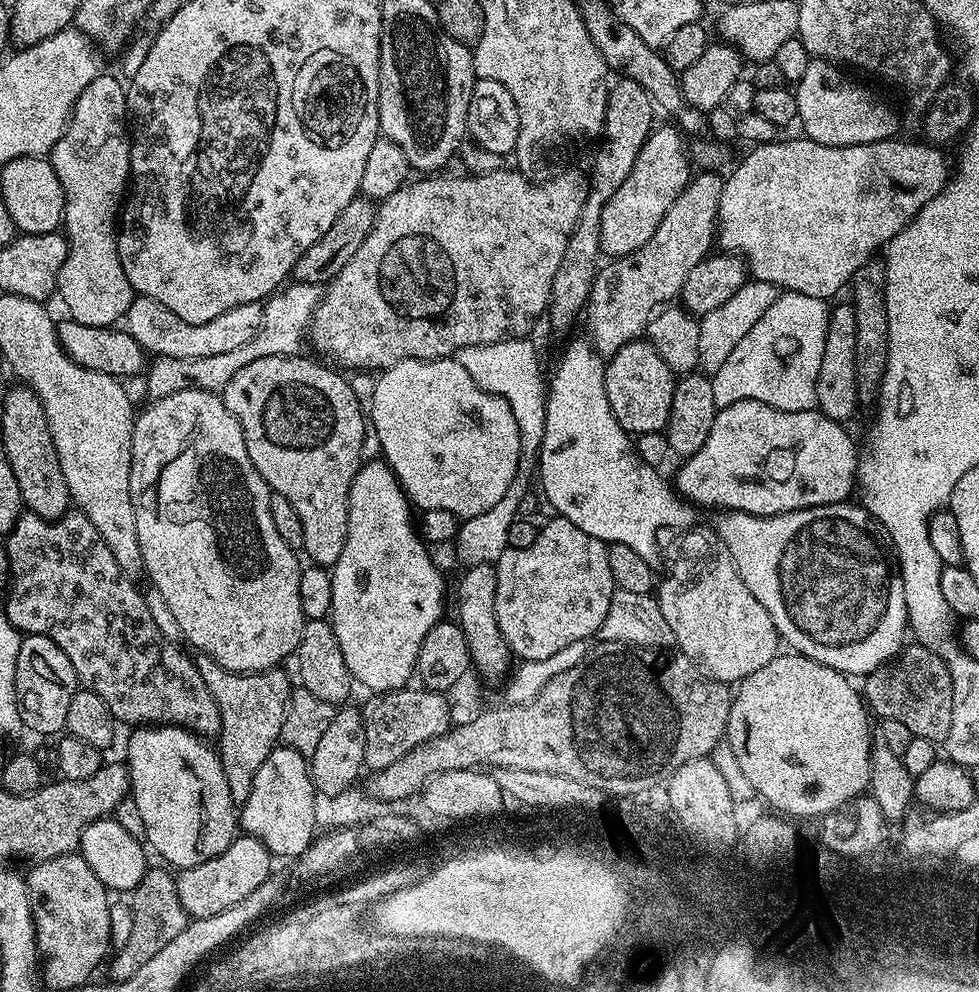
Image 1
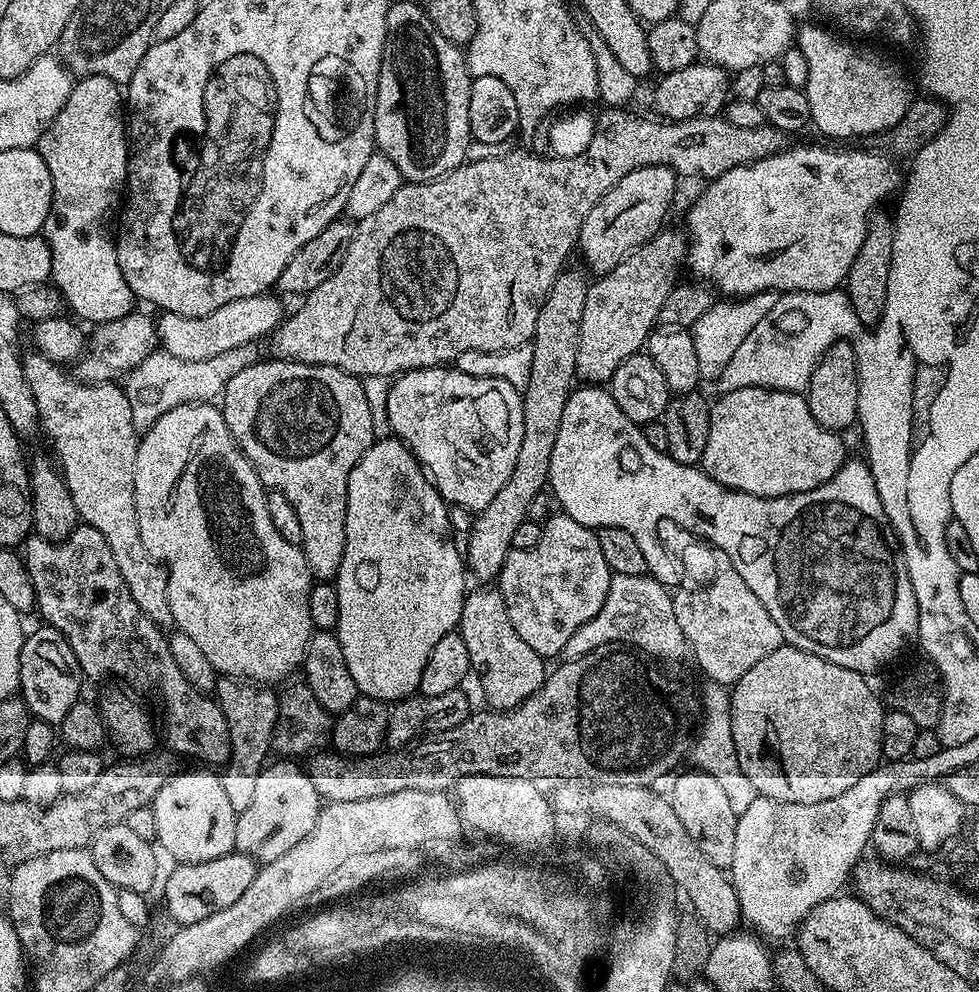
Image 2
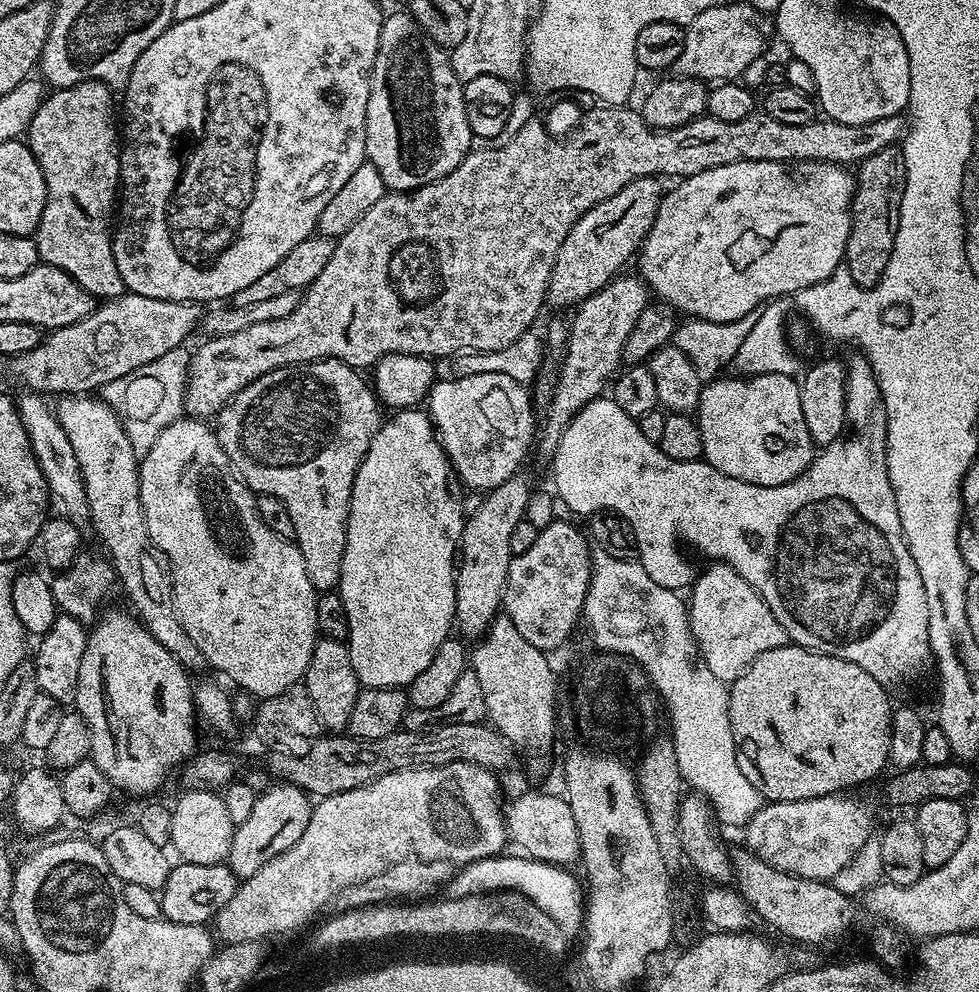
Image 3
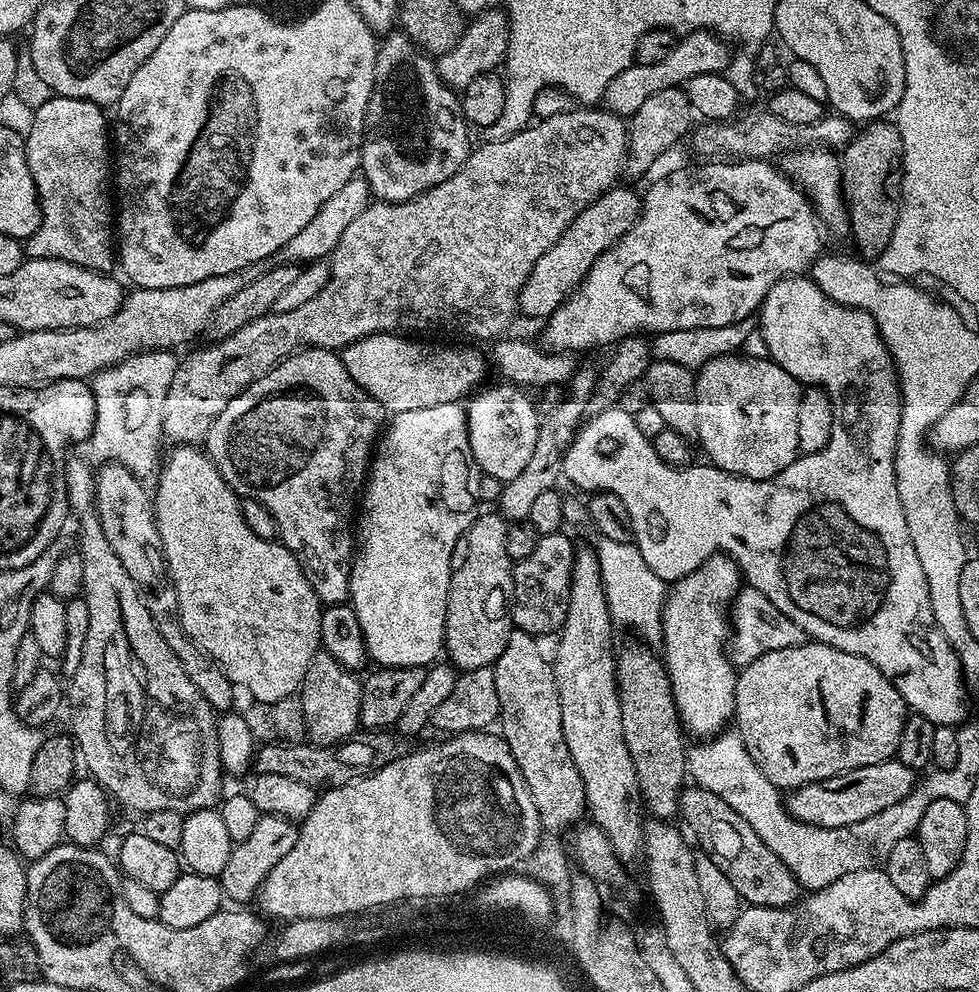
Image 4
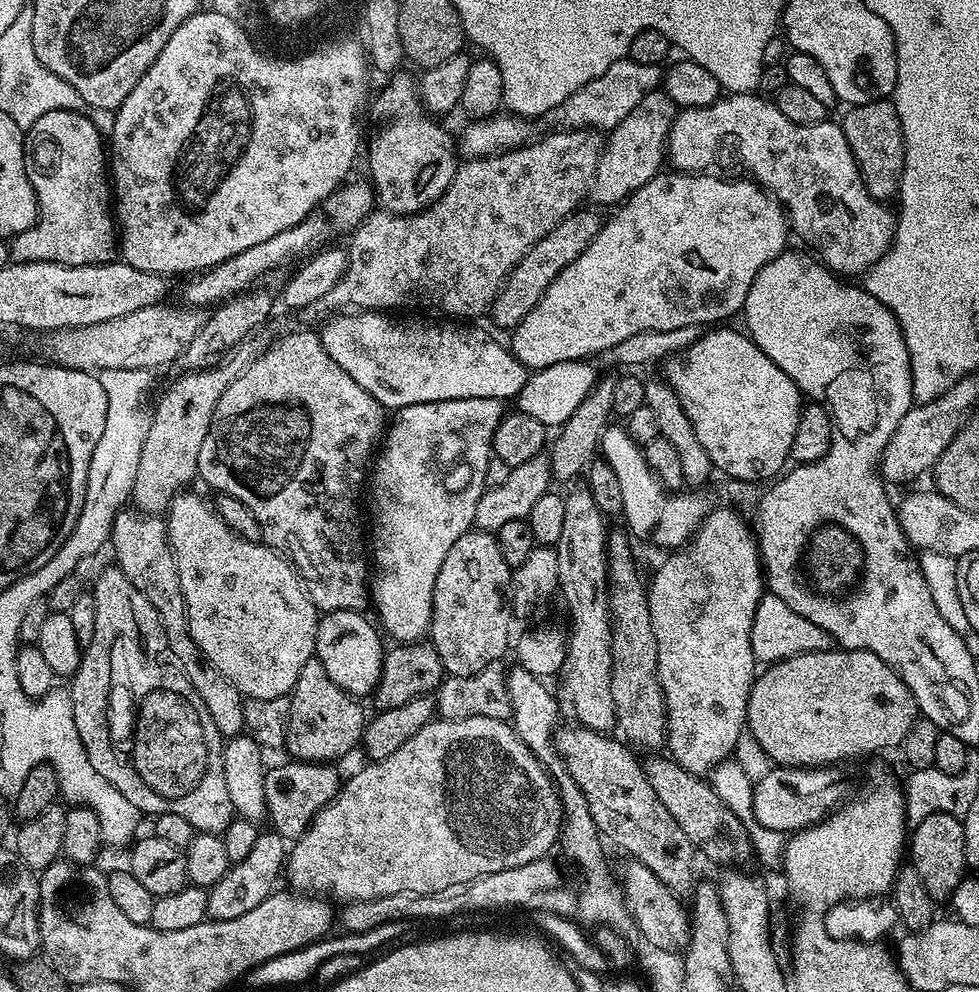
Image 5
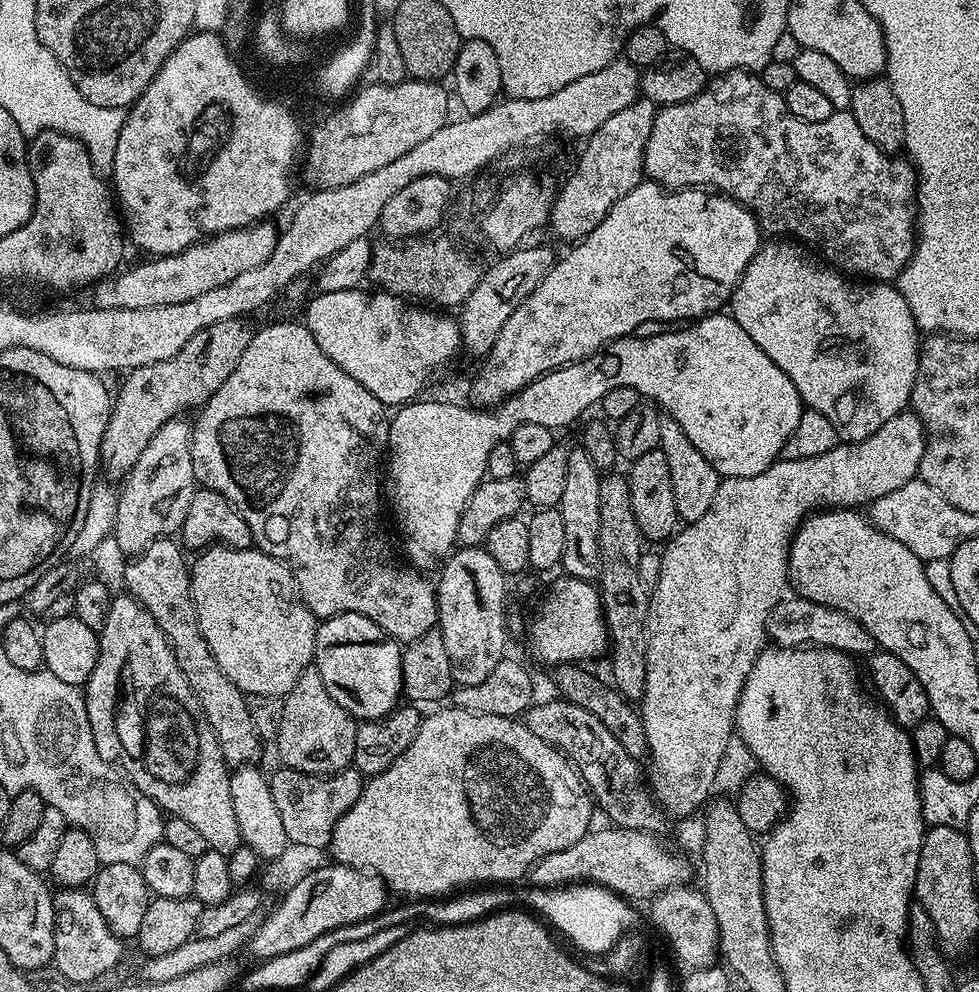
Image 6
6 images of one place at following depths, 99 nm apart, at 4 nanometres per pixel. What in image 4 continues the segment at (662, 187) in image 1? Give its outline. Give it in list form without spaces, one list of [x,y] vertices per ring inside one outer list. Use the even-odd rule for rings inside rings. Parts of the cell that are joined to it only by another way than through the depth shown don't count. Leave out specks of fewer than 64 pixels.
[[[613,186],[608,192],[603,192],[593,204],[586,206],[586,210],[582,210],[576,215],[574,222],[566,226],[558,242],[554,242],[554,246],[550,246],[550,250],[546,250],[546,254],[542,254],[538,262],[534,262],[534,270],[530,270],[530,278],[526,278],[520,291],[518,312],[521,317],[533,316],[534,319],[543,321],[551,316],[561,302],[580,287],[596,259],[640,219],[641,193],[636,193],[632,188],[620,187]]]

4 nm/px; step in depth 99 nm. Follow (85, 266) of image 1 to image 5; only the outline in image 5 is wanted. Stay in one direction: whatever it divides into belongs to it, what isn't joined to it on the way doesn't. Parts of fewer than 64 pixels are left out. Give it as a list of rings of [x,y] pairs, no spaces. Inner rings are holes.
[[[50,110],[50,114],[42,114],[34,126],[26,129],[26,139],[24,141],[24,161],[26,162],[26,174],[32,183],[32,189],[36,195],[38,211],[36,213],[36,222],[31,228],[15,237],[14,252],[16,252],[21,261],[29,260],[49,260],[55,264],[111,264],[118,256],[118,224],[114,219],[114,204],[110,199],[110,176],[109,161],[106,159],[106,140],[102,133],[96,129],[91,115],[83,111],[71,112],[70,110]]]

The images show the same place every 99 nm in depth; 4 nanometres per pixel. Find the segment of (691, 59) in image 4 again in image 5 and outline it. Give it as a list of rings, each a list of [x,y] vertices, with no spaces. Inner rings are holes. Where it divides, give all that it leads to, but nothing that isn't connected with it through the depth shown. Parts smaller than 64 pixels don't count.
[[[627,58],[614,62],[606,74],[598,74],[579,88],[570,98],[566,98],[550,113],[550,120],[553,120],[555,127],[560,130],[569,128],[587,128],[589,130],[611,130],[622,122],[635,110],[646,98],[646,94],[657,91],[662,84],[661,65],[642,66],[642,62],[634,62]]]

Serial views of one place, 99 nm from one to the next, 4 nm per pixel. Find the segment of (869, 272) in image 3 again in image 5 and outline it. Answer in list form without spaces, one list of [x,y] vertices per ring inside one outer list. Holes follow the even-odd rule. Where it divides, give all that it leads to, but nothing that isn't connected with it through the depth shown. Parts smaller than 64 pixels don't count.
[[[891,99],[854,104],[847,109],[842,127],[856,165],[864,176],[866,190],[874,199],[888,202],[899,193],[904,169],[904,135],[898,110]]]

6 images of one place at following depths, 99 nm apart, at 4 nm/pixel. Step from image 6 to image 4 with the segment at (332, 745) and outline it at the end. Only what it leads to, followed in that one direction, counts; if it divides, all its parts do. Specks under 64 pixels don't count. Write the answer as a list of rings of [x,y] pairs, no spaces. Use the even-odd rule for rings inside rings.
[[[321,650],[310,658],[310,666],[306,666],[306,674],[300,683],[298,699],[304,715],[304,731],[311,743],[339,746],[357,735],[361,683],[361,677],[355,671],[344,668],[334,654]]]

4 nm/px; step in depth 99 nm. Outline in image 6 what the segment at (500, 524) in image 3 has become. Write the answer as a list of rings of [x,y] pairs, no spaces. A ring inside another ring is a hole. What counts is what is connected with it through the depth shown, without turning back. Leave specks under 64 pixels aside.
[[[482,546],[475,548],[457,547],[443,561],[440,578],[436,580],[436,601],[439,614],[437,627],[440,629],[450,659],[450,672],[457,687],[476,686],[494,670],[504,658],[506,646],[506,574],[494,558]]]

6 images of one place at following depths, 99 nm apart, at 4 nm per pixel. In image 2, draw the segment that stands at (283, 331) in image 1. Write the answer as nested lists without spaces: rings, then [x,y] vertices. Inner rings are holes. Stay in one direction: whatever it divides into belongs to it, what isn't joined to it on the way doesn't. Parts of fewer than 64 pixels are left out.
[[[256,344],[238,346],[234,350],[226,350],[226,354],[218,354],[218,358],[210,358],[202,362],[186,362],[182,358],[174,358],[174,354],[163,350],[150,353],[133,372],[129,372],[122,387],[130,402],[130,410],[134,418],[134,426],[138,430],[146,430],[166,414],[166,410],[177,408],[183,404],[206,404],[216,402],[223,397],[230,378],[238,374],[247,364],[255,364],[258,350]]]

